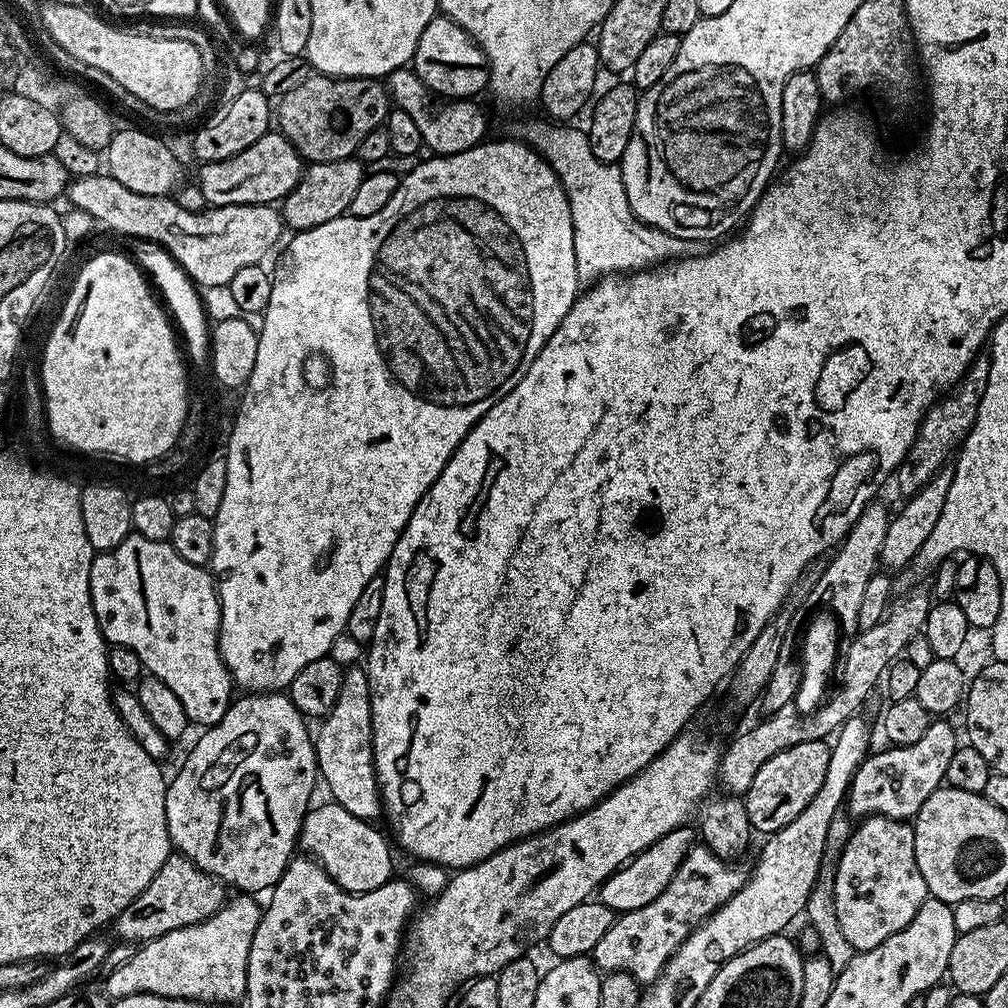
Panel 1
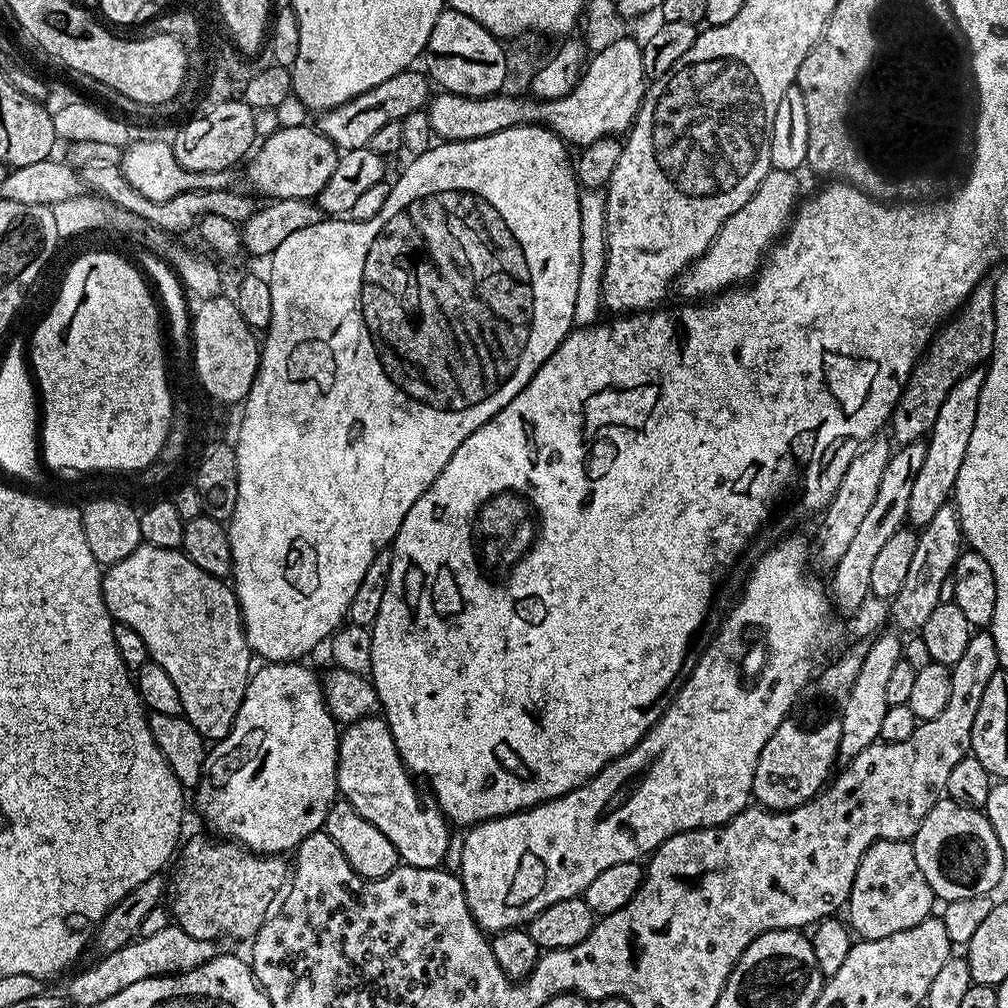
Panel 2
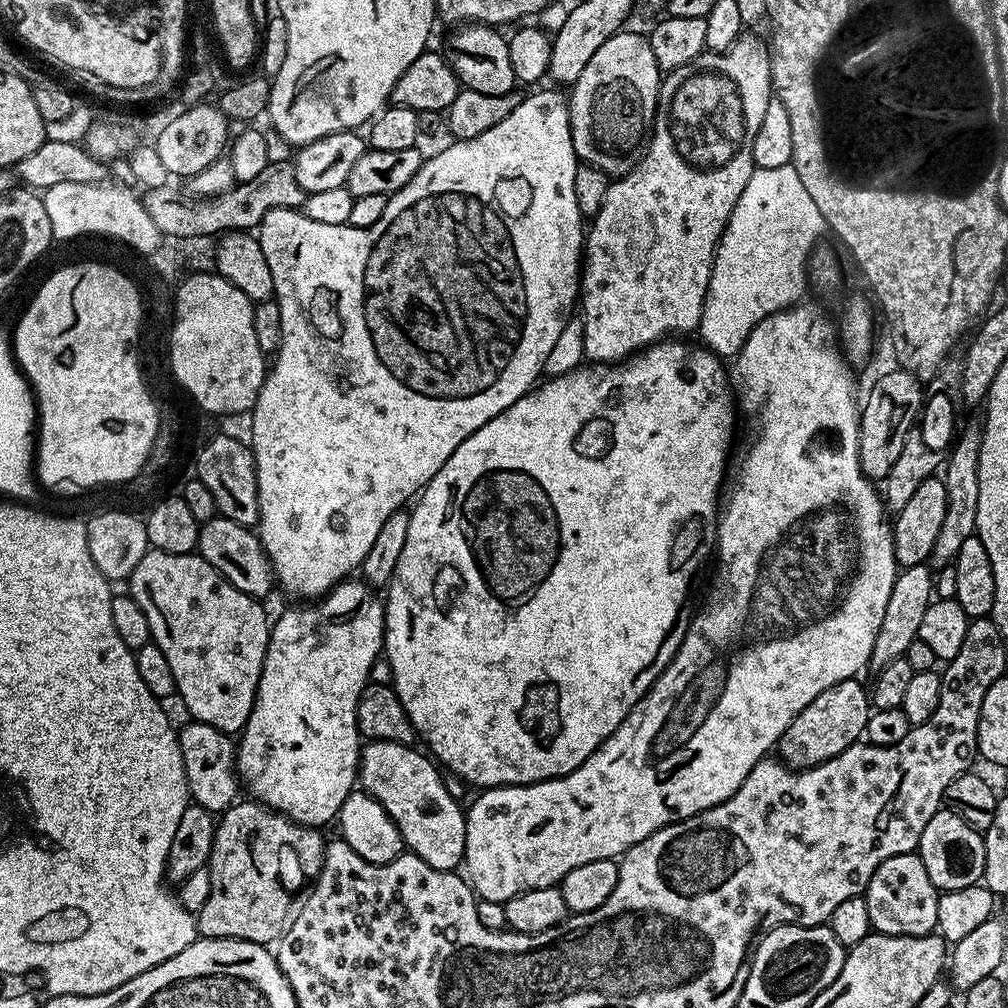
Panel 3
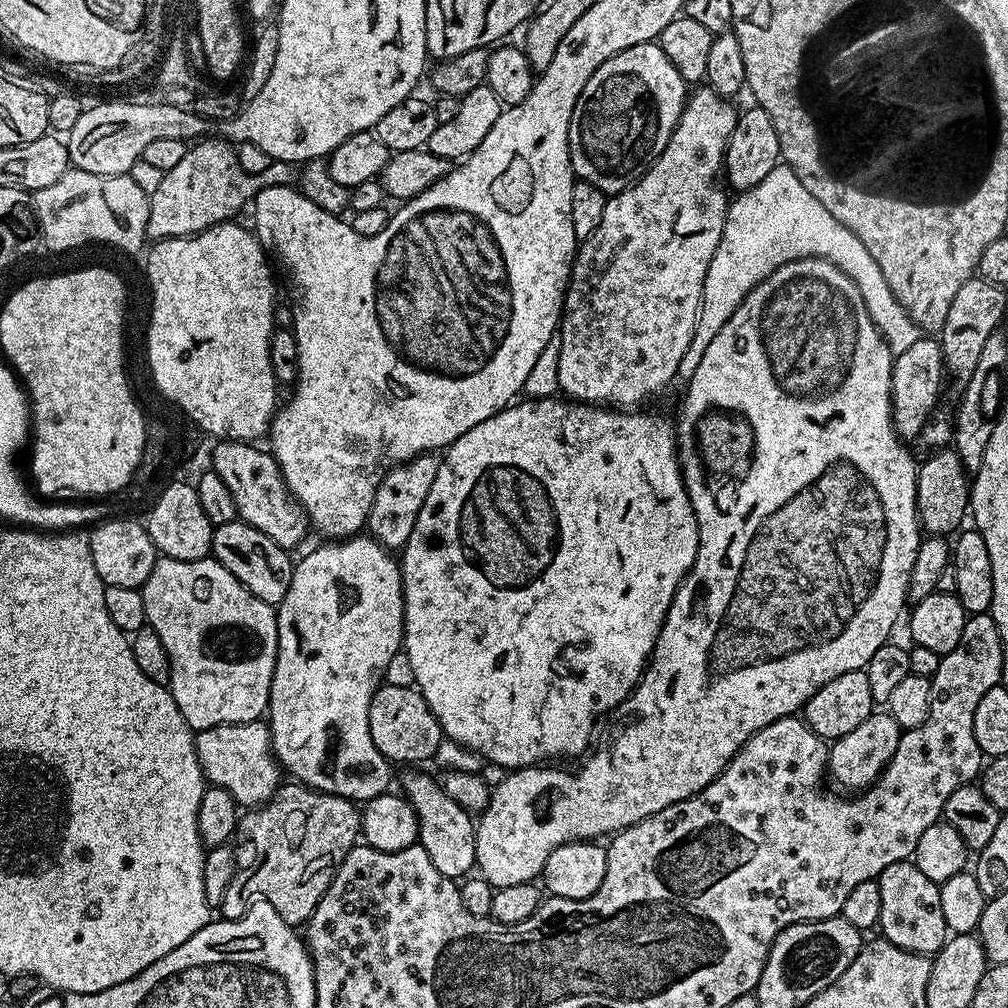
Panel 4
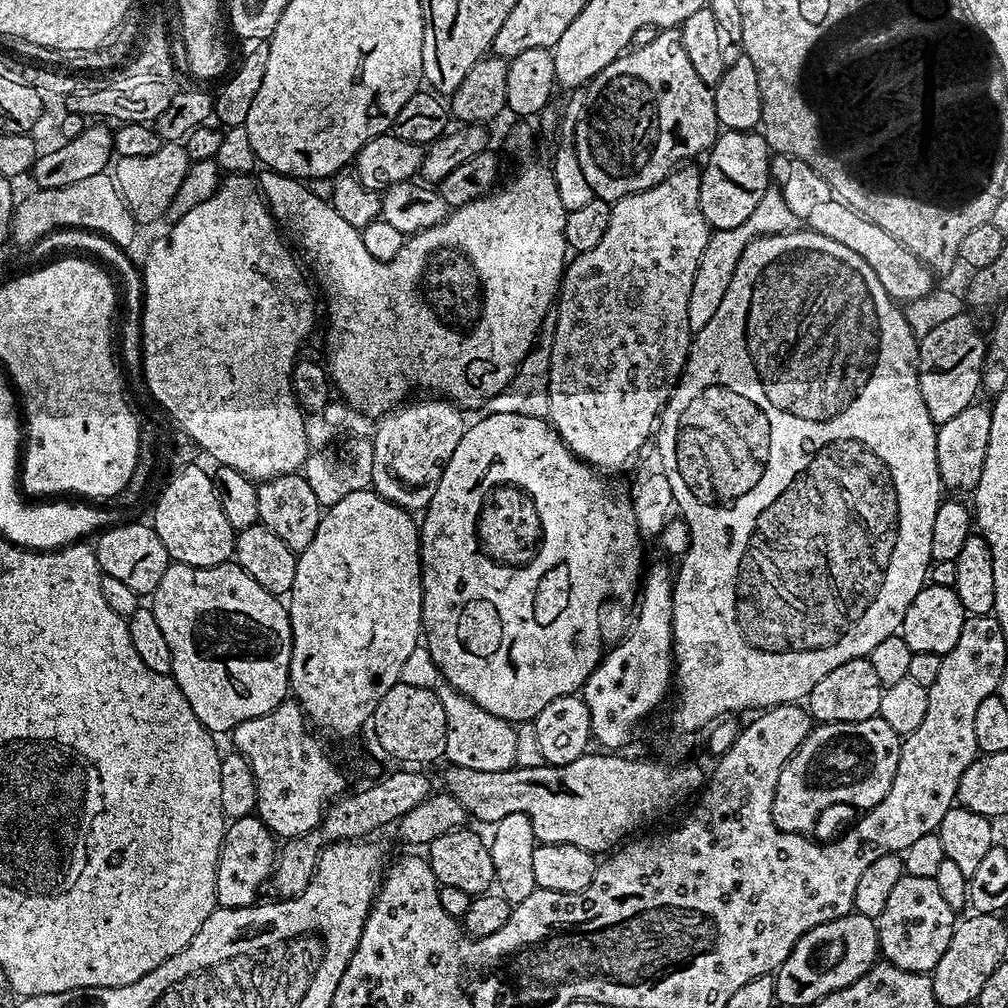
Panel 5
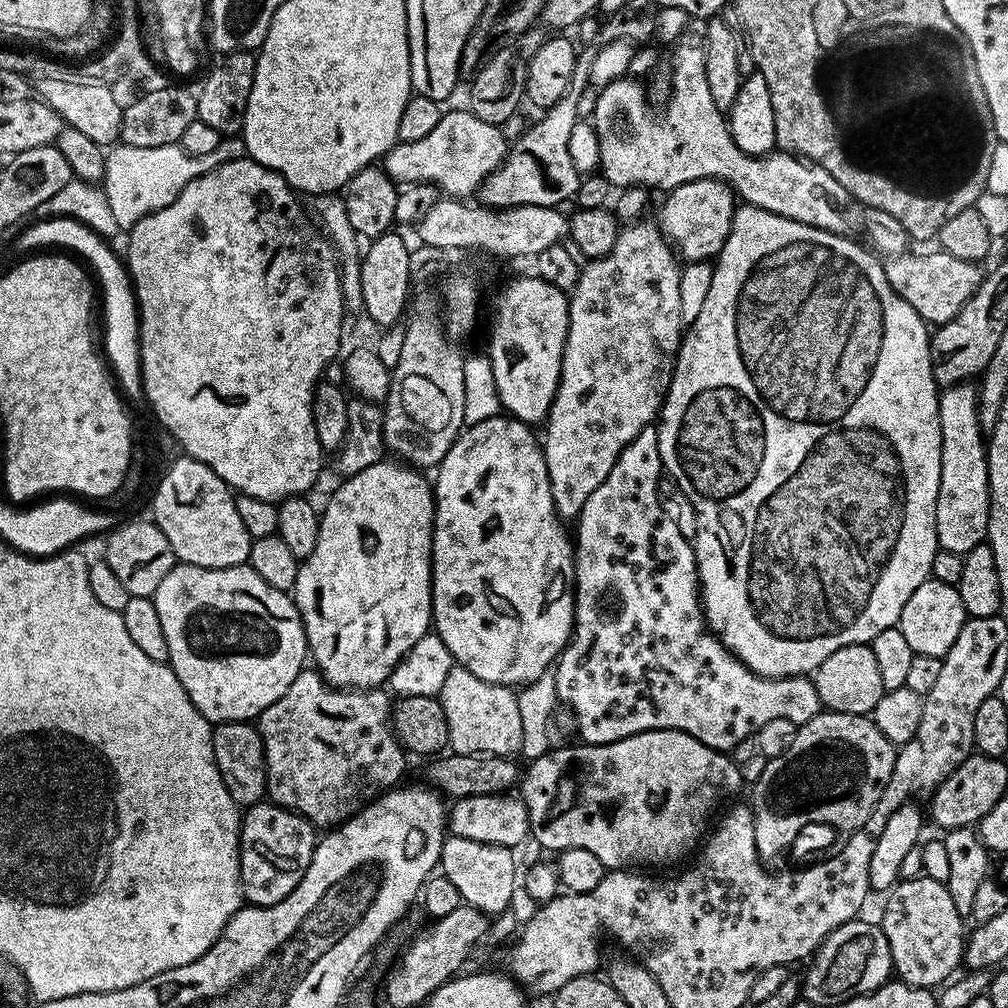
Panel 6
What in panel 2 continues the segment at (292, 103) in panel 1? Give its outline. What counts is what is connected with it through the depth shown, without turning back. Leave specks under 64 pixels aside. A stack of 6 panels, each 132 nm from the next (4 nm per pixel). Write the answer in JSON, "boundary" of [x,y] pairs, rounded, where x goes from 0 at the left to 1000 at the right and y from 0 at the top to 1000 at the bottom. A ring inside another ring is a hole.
{"boundary":[[[402,69],[391,73],[391,77],[383,77],[383,81],[375,81],[367,89],[347,97],[347,101],[339,101],[339,105],[331,105],[325,111],[316,112],[315,129],[334,148],[344,149],[346,147],[363,147],[367,137],[371,137],[378,125],[383,121],[398,120],[403,113],[411,113],[418,110],[427,98],[427,80],[420,70]]]}

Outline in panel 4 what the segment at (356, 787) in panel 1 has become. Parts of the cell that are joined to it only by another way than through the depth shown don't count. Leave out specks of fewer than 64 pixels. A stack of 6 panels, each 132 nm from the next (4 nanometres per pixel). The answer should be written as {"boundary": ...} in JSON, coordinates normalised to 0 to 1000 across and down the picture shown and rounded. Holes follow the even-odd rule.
{"boundary":[[[405,764],[401,770],[400,789],[413,806],[417,816],[415,836],[427,847],[427,855],[435,859],[438,867],[449,871],[460,871],[464,864],[472,861],[472,822],[469,811],[454,796],[443,790],[433,774],[429,775],[417,764]]]}

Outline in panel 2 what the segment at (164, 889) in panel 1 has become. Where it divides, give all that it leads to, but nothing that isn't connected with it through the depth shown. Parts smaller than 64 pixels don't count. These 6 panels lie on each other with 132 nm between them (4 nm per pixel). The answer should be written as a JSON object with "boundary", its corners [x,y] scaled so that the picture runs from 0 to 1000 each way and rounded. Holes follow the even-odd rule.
{"boundary":[[[190,829],[187,834],[184,832],[178,842],[179,858],[171,869],[172,875],[175,876],[175,894],[169,897],[174,920],[188,927],[188,931],[193,933],[217,934],[218,929],[227,929],[230,933],[249,934],[250,930],[256,927],[258,920],[265,915],[276,890],[287,876],[287,854],[285,857],[282,854],[285,852],[281,848],[259,849],[257,845],[247,845],[245,841],[229,833],[209,832],[205,833],[202,829]]]}

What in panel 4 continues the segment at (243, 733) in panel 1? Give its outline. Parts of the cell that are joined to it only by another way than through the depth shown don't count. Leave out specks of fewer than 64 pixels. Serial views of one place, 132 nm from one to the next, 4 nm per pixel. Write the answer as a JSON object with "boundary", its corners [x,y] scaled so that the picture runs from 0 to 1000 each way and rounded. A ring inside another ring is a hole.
{"boundary":[[[350,530],[344,534],[334,535],[332,538],[321,538],[318,544],[313,544],[311,548],[306,548],[303,550],[299,556],[295,555],[293,557],[292,563],[290,564],[290,572],[288,573],[288,581],[284,585],[284,593],[280,593],[280,597],[274,603],[274,616],[276,617],[276,645],[274,646],[274,660],[272,661],[272,669],[270,670],[270,676],[268,677],[268,688],[266,689],[266,705],[264,707],[264,717],[266,719],[266,726],[270,729],[270,747],[274,749],[274,757],[278,759],[279,763],[283,767],[286,766],[294,774],[299,774],[299,779],[305,780],[311,786],[322,786],[328,790],[338,790],[344,794],[350,796],[364,796],[372,792],[372,790],[378,790],[380,786],[386,785],[387,779],[385,778],[389,774],[390,763],[387,761],[386,755],[382,754],[378,746],[373,744],[371,740],[371,732],[367,732],[367,692],[371,692],[374,683],[377,682],[379,676],[381,675],[381,670],[383,669],[383,663],[387,658],[387,653],[391,652],[393,647],[398,646],[399,640],[401,638],[401,574],[397,571],[397,562],[392,552],[386,545],[377,541],[373,536],[365,530]]]}

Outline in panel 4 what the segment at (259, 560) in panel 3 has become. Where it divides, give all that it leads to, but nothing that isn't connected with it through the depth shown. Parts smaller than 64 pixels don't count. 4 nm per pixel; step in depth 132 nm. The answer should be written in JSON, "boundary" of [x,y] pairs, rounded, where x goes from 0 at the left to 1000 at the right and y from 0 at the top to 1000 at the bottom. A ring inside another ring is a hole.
{"boundary":[[[235,514],[211,523],[208,552],[224,562],[224,565],[228,565],[228,569],[232,569],[232,573],[236,573],[236,577],[240,577],[240,581],[248,585],[248,589],[260,593],[260,597],[276,601],[280,593],[284,593],[292,563],[291,553],[286,553],[289,551],[283,545],[264,534],[260,526],[252,526],[252,522],[248,522],[243,516]]]}

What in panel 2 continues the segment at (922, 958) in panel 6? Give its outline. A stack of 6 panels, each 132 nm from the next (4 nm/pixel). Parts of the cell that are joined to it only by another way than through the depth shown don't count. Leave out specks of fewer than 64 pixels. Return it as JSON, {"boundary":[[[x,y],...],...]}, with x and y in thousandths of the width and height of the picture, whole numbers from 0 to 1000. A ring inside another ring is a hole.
{"boundary":[[[872,833],[861,840],[859,847],[855,847],[851,855],[847,879],[841,888],[839,913],[844,924],[853,933],[883,931],[883,927],[903,923],[903,919],[911,919],[911,915],[922,912],[926,908],[925,897],[927,898],[927,890],[923,883],[923,875],[919,875],[919,867],[911,863],[911,851],[907,851],[904,836],[900,833]]]}

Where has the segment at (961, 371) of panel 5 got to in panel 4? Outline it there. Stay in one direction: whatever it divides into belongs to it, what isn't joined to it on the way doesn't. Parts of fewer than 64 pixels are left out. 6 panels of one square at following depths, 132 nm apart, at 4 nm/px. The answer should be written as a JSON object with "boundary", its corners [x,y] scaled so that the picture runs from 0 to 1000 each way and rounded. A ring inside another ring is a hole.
{"boundary":[[[914,335],[888,353],[885,359],[885,420],[889,422],[890,433],[905,438],[914,432],[933,397],[937,377],[938,379],[938,368],[932,336]]]}

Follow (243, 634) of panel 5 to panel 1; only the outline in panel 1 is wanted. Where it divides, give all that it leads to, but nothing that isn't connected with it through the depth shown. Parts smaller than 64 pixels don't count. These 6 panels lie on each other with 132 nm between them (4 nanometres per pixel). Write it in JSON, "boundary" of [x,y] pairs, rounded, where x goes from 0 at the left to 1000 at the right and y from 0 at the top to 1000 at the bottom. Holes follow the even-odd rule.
{"boundary":[[[129,530],[124,536],[117,538],[117,542],[113,542],[108,548],[97,548],[92,551],[91,561],[89,562],[89,593],[93,601],[93,609],[97,613],[97,621],[108,640],[133,645],[133,649],[137,649],[137,653],[141,657],[144,668],[165,677],[165,681],[169,681],[169,685],[173,685],[173,688],[177,688],[187,713],[191,719],[205,720],[217,716],[220,708],[224,708],[226,699],[232,693],[232,686],[230,687],[232,676],[230,668],[223,661],[218,648],[218,593],[215,580],[212,578],[212,572],[205,563],[188,562],[188,558],[177,554],[177,550],[171,545],[171,541],[166,536],[150,536],[149,534]]]}

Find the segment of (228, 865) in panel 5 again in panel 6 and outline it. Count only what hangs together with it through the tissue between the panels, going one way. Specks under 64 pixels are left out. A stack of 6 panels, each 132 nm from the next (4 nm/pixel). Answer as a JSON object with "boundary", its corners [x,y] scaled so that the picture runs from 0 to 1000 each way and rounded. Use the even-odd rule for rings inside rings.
{"boundary":[[[259,796],[245,799],[241,803],[238,814],[238,883],[241,892],[247,898],[263,901],[272,899],[300,875],[300,867],[308,859],[312,851],[312,843],[315,832],[315,822],[303,810],[296,809],[286,802],[281,802],[269,796]]]}

